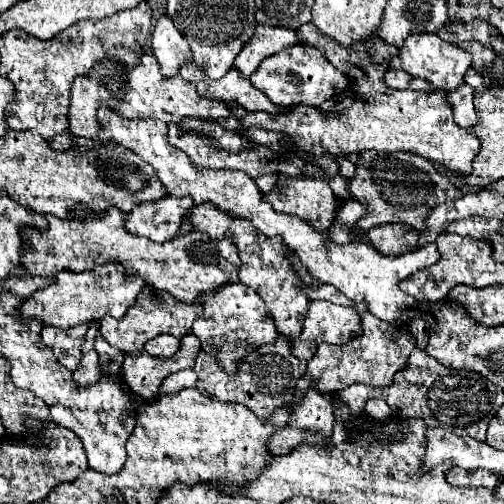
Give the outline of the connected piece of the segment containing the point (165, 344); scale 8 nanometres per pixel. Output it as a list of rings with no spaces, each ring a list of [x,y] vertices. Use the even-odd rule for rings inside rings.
[[[162,334],[162,336],[152,338],[150,342],[146,342],[144,350],[150,356],[154,356],[154,358],[172,358],[176,354],[178,346],[180,346],[180,340],[178,338],[170,336],[170,334]]]

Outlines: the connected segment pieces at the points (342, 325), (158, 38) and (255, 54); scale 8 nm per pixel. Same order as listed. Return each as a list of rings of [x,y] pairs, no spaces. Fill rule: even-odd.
[[[314,300],[310,302],[300,338],[314,340],[318,344],[344,344],[352,338],[358,338],[360,334],[360,316],[352,308]]]
[[[166,14],[156,22],[156,28],[152,32],[152,48],[154,48],[154,56],[162,68],[164,78],[176,76],[178,66],[182,66],[182,62],[192,60],[188,42],[176,30],[174,22]]]
[[[256,26],[254,36],[238,54],[234,68],[242,74],[242,78],[250,78],[252,72],[260,66],[260,62],[272,54],[278,54],[284,48],[298,44],[298,36],[294,30],[288,28],[274,28],[274,26]]]

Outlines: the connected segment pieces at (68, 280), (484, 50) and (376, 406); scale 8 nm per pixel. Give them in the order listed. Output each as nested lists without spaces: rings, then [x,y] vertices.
[[[118,262],[102,264],[96,270],[88,272],[68,272],[62,270],[56,276],[56,282],[40,288],[40,300],[38,298],[28,298],[20,310],[24,318],[40,318],[46,326],[56,326],[56,328],[72,328],[78,324],[88,324],[90,320],[100,320],[106,314],[114,318],[122,318],[128,308],[136,302],[138,294],[146,286],[142,278],[126,274],[124,266]]]
[[[460,42],[460,48],[464,48],[466,52],[472,54],[472,68],[480,70],[482,66],[490,64],[494,60],[494,50],[490,50],[488,46],[482,46],[480,42]]]
[[[370,400],[370,402],[366,404],[366,414],[370,414],[370,416],[376,418],[376,420],[384,420],[384,418],[390,418],[390,416],[392,416],[392,410],[390,410],[390,406],[388,406],[386,402],[382,402],[382,400]]]

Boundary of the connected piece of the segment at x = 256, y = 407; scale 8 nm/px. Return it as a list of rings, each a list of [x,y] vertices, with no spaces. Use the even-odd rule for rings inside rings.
[[[280,334],[274,344],[260,346],[256,352],[246,356],[240,362],[238,372],[234,376],[228,376],[220,366],[216,366],[216,360],[204,350],[198,352],[194,370],[198,374],[196,388],[202,394],[206,394],[208,398],[218,398],[222,402],[240,402],[246,408],[250,408],[254,414],[266,418],[268,414],[274,412],[276,406],[284,402],[292,402],[294,386],[302,378],[302,372],[306,370],[306,362],[290,354],[290,342]]]

